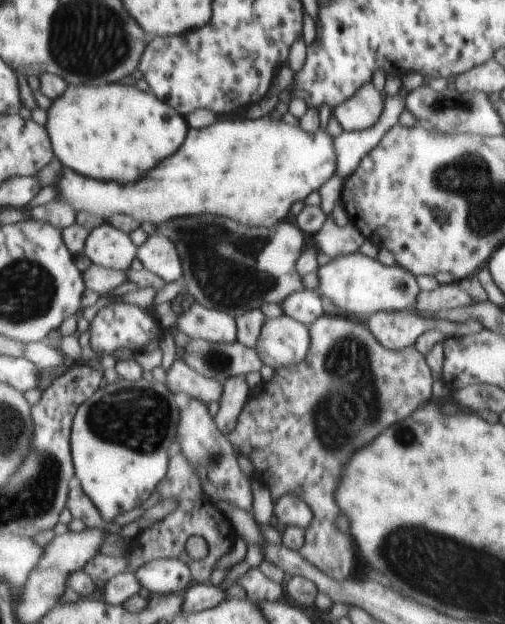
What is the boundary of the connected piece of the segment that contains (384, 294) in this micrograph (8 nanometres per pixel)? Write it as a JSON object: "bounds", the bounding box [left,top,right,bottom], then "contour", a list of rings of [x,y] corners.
{"bounds":[315,253,419,319],"contour":[[[358,253],[337,256],[316,268],[318,279],[315,290],[319,297],[326,298],[339,310],[351,318],[364,319],[372,313],[412,310],[419,294],[414,277],[396,264],[384,266],[375,258]]]}

